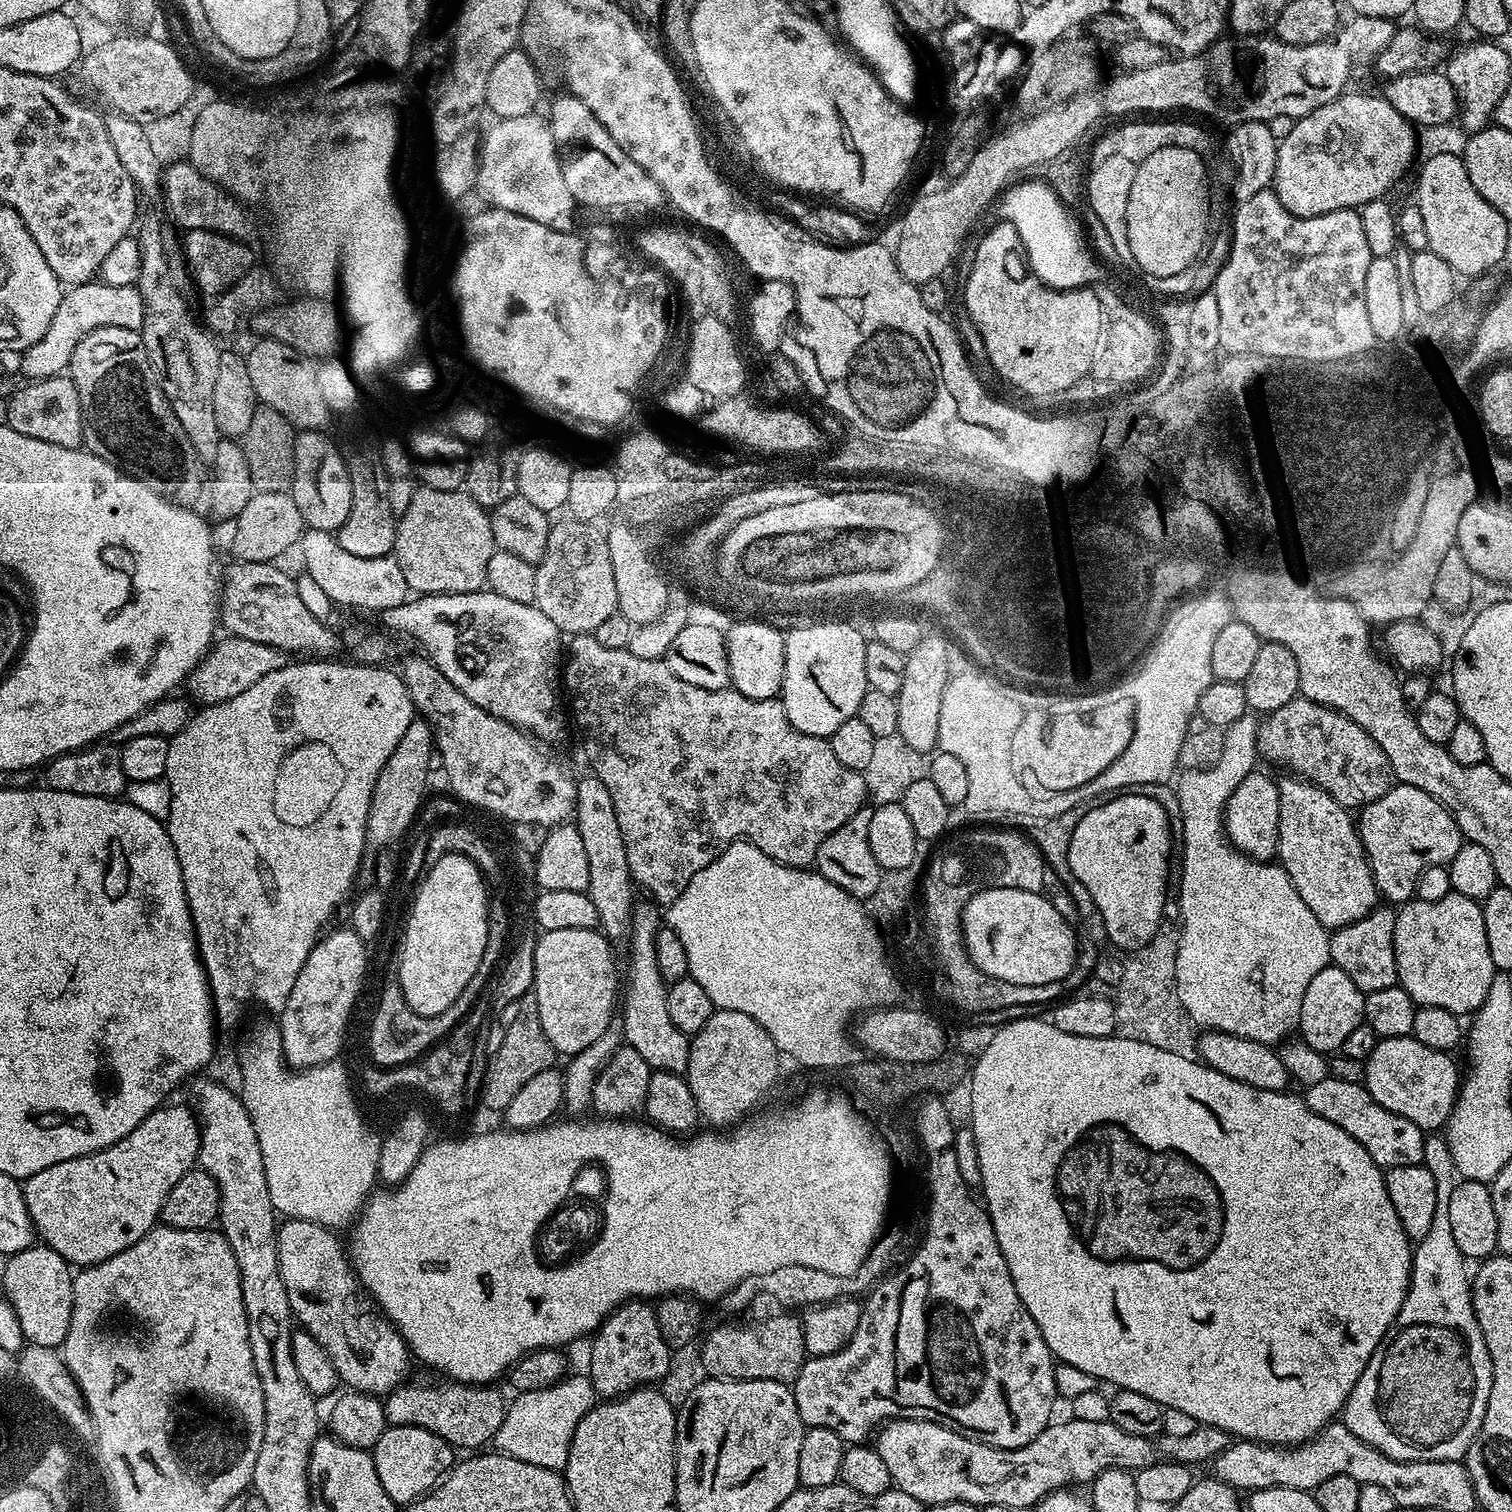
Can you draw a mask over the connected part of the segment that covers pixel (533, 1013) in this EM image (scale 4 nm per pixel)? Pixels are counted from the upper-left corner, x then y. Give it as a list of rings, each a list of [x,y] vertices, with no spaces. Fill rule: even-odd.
[[[529,994],[511,1001],[508,1008],[508,1025],[504,1028],[504,1037],[500,1045],[488,1057],[488,1069],[484,1075],[484,1085],[480,1088],[479,1103],[485,1104],[496,1114],[503,1113],[506,1106],[518,1095],[518,1090],[542,1074],[542,1070],[553,1067],[557,1063],[558,1053],[550,1046],[546,1034],[542,1030],[542,1022],[538,1018],[538,1006],[535,995]]]

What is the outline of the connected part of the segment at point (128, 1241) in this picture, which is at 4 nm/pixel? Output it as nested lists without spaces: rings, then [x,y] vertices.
[[[171,1104],[154,1109],[138,1127],[130,1130],[130,1134],[126,1134],[126,1138],[114,1142],[109,1148],[103,1148],[94,1154],[86,1154],[82,1158],[70,1158],[66,1162],[58,1162],[54,1166],[46,1166],[46,1170],[38,1170],[38,1174],[27,1177],[23,1181],[24,1201],[26,1210],[32,1219],[35,1235],[49,1248],[62,1254],[62,1258],[67,1260],[69,1265],[75,1266],[77,1269],[89,1268],[91,1264],[106,1262],[106,1258],[114,1258],[114,1254],[122,1254],[122,1250],[134,1246],[134,1242],[141,1240],[151,1228],[157,1227],[160,1212],[164,1209],[166,1198],[170,1194],[170,1190],[174,1190],[178,1178],[182,1178],[197,1167],[200,1155],[200,1122],[196,1119],[196,1113],[191,1107],[183,1108],[180,1104]]]

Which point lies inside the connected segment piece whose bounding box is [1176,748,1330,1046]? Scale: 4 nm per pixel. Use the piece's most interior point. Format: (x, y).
(1249, 946)

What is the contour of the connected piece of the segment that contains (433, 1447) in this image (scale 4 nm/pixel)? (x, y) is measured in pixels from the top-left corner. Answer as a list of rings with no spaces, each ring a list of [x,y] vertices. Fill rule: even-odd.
[[[389,1426],[385,1428],[382,1438],[378,1438],[378,1442],[370,1451],[374,1462],[374,1470],[378,1470],[378,1478],[382,1482],[382,1487],[398,1506],[410,1504],[418,1497],[431,1492],[448,1475],[448,1469],[454,1463],[452,1445],[447,1444],[441,1436],[436,1436],[430,1430],[418,1426]]]

